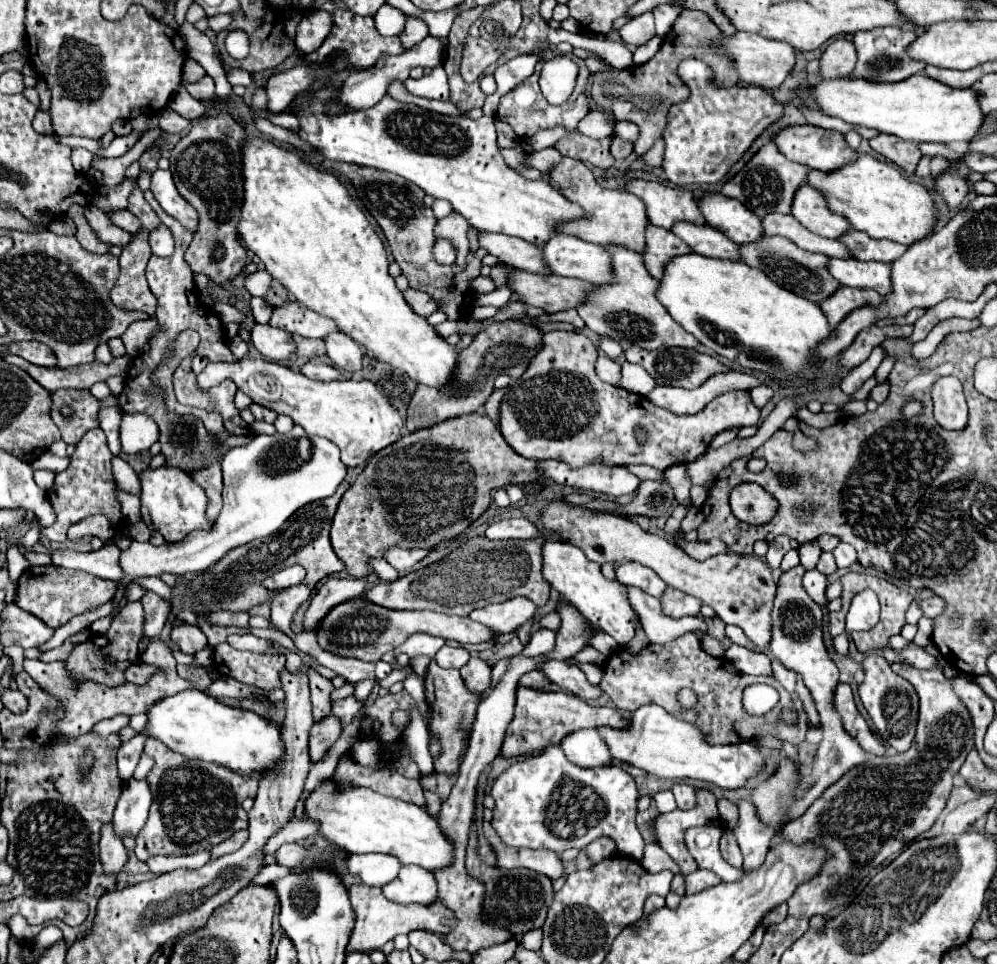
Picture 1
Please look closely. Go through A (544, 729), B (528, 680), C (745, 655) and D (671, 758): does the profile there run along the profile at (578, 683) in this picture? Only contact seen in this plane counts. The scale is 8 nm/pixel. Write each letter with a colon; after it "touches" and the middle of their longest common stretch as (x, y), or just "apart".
A: touches (574, 695)
B: touches (545, 674)
C: apart
D: apart

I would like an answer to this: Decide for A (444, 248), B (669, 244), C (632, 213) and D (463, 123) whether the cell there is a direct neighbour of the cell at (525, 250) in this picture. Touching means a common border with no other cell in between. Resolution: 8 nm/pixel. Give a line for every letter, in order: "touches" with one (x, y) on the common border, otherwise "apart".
A: apart
B: apart
C: apart
D: touches (512, 236)

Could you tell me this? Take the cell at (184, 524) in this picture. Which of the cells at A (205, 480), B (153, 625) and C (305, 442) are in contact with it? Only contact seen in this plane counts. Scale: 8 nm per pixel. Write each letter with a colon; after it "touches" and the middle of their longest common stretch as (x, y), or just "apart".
A: touches (205, 494)
B: apart
C: touches (190, 532)

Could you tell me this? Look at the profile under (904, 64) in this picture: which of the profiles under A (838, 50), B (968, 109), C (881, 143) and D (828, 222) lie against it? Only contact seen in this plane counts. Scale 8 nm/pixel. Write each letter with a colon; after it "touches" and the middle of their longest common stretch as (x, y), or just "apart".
A: touches (855, 57)
B: touches (884, 82)
C: apart
D: apart

